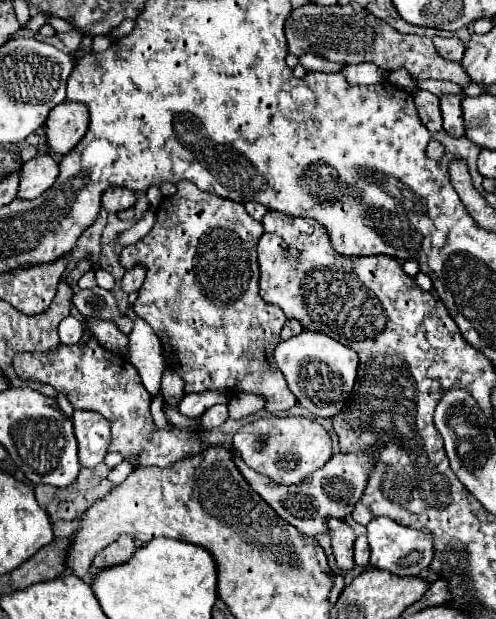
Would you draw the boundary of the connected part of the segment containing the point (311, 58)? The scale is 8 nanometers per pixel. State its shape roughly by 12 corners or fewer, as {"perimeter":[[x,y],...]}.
{"perimeter":[[310,53],[300,55],[306,71],[342,71],[346,65],[330,63]]}

